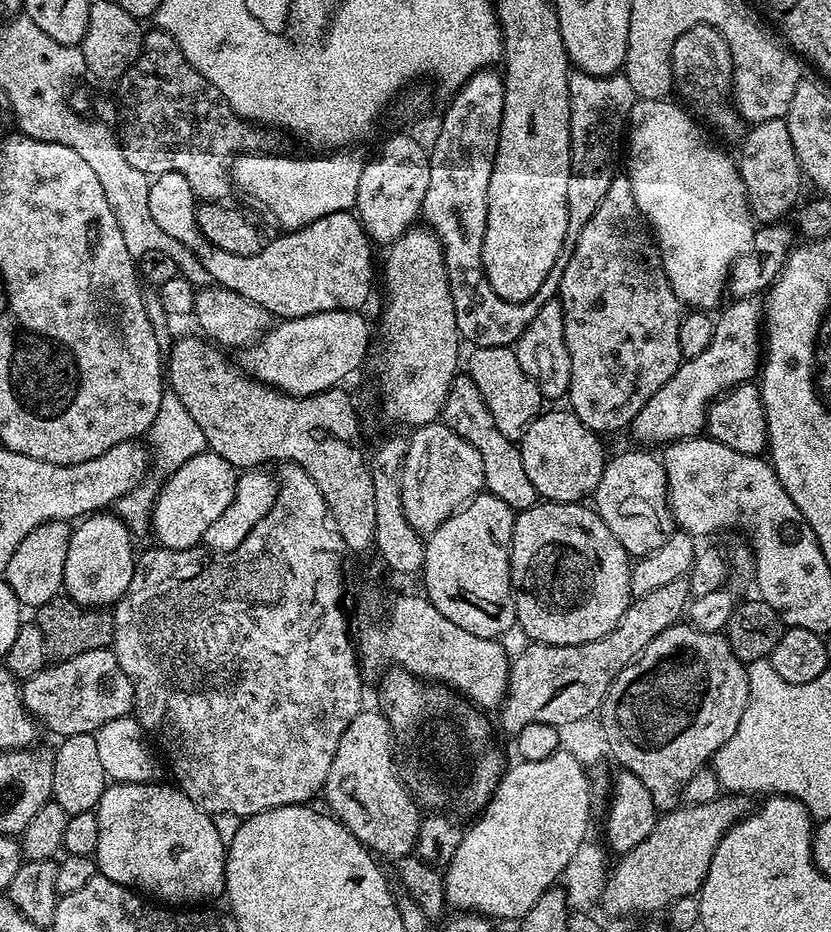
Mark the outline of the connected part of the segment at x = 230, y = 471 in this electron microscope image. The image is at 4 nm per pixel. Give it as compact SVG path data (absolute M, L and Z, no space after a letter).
M207 450L190 458L176 472L167 477L168 480L159 489L156 503L152 506L151 531L156 531L159 547L182 550L195 548L203 541L207 528L217 520L230 506L236 494L237 469L226 462L226 458L218 458L218 454Z

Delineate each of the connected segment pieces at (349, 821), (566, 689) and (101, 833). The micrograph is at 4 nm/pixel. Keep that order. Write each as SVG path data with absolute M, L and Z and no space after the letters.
M359 712L339 738L330 770L324 779L322 796L330 806L329 811L358 838L360 844L377 855L399 858L415 849L422 812L419 812L421 809L415 797L396 772L396 740L392 727L383 713L376 712Z
M683 576L650 594L635 597L614 631L594 642L568 647L531 643L530 648L511 661L508 693L498 710L499 729L501 726L509 736L515 736L530 722L560 727L593 715L603 705L605 694L617 674L631 664L658 634L683 617L691 596L691 579Z
M151 788L147 789L148 797L144 800L144 816L140 816L138 805L128 804L124 808L128 815L125 824L119 824L112 817L116 812L115 798L110 794L101 797L98 805L98 844L94 853L99 875L126 888L139 890L145 897L155 898L168 906L192 906L195 900L208 900L211 896L221 895L224 892L226 846L220 841L215 819L201 810L184 792Z

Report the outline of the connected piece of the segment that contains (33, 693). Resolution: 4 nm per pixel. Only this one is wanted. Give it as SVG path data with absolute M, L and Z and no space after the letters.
M111 647L98 650L86 650L86 654L78 654L69 660L49 663L34 678L23 681L22 695L24 706L41 725L44 724L52 732L57 732L60 738L86 734L95 734L106 722L114 722L114 718L122 718L133 711L132 683L130 678L118 666L118 658Z

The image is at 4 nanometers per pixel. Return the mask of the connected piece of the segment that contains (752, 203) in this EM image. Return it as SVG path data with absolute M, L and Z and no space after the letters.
M787 119L753 124L747 130L748 137L738 155L738 167L744 191L748 193L748 206L761 225L783 221L792 203L800 196L800 180L802 184L800 163L794 142L790 140Z

